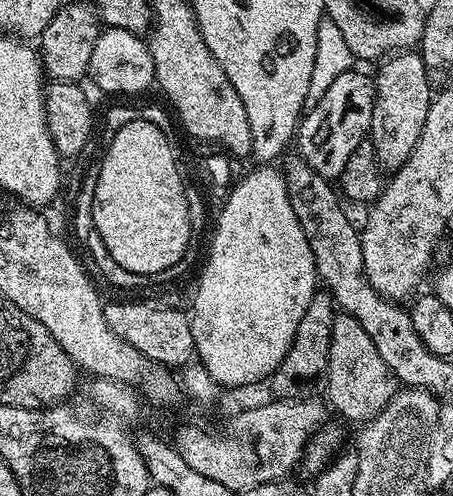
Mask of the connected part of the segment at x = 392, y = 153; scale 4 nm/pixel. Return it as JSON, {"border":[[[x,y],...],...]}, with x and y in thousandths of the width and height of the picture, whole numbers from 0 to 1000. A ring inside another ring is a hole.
{"border":[[[887,103],[865,109],[848,117],[830,139],[812,282],[823,288],[832,333],[852,351],[865,353],[881,337],[890,337],[890,329],[898,329],[898,313],[916,304],[916,288],[934,264],[934,246],[943,240],[960,179],[947,173],[949,149],[927,105]]]}

